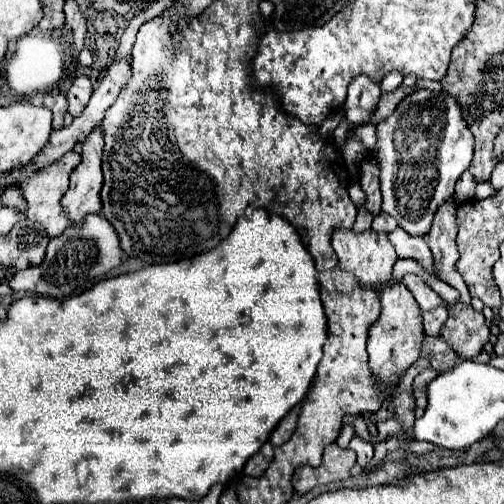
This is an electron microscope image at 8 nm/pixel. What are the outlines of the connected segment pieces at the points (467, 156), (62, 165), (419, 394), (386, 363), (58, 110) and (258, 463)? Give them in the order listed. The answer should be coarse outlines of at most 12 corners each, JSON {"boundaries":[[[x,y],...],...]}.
{"boundaries":[[[429,89],[377,125],[383,213],[429,233],[469,167],[459,103]],[[81,155],[59,161],[21,183],[27,217],[49,237],[69,225],[61,197]],[[427,369],[415,377],[417,407],[427,407],[427,385],[439,371]],[[401,279],[379,299],[369,367],[387,389],[417,361],[423,319]],[[47,93],[45,103],[53,113],[53,129],[63,127],[67,99],[61,93]],[[271,443],[247,461],[245,475],[259,477],[273,459]]]}

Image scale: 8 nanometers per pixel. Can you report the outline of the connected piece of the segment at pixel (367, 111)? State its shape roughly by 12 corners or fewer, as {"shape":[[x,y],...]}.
{"shape":[[367,75],[351,79],[345,119],[353,127],[369,123],[381,97]]}

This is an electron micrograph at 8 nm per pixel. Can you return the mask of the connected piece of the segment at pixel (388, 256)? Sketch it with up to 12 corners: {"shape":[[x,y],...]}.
{"shape":[[339,227],[341,269],[381,291],[397,261],[387,233]]}

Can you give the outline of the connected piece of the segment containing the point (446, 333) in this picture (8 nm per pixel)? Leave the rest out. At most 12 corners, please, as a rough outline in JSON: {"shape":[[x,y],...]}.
{"shape":[[455,303],[441,337],[461,359],[489,341],[483,313]]}

